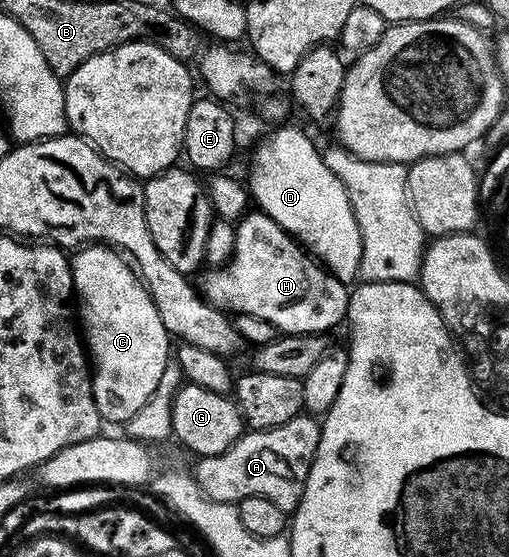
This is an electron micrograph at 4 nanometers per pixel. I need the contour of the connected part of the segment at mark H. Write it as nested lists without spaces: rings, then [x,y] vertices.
[[[258,209],[248,210],[235,228],[235,249],[224,266],[208,270],[201,283],[201,291],[212,307],[235,315],[251,314],[255,318],[274,323],[280,333],[293,335],[318,335],[330,332],[330,327],[342,324],[347,317],[349,287],[320,265],[304,248],[300,241],[290,235],[273,218]]]

